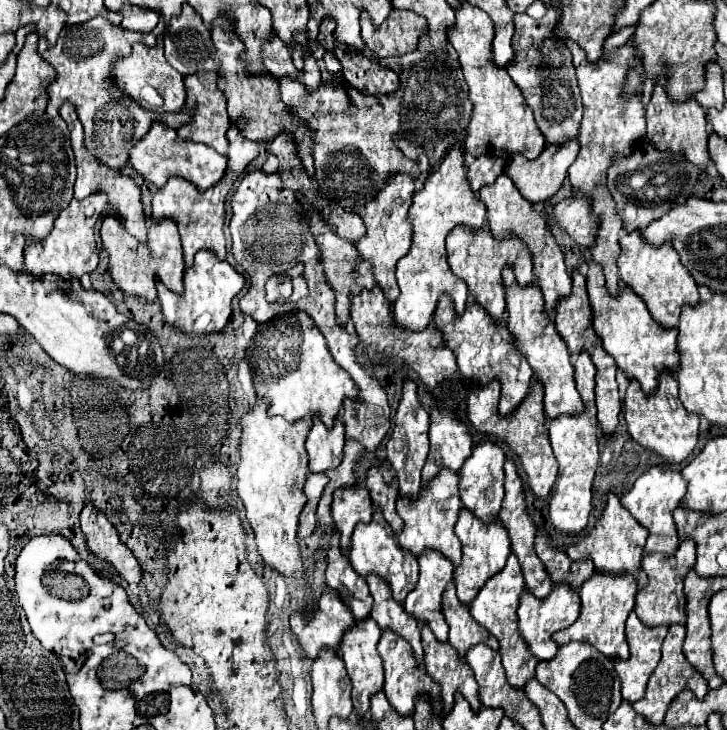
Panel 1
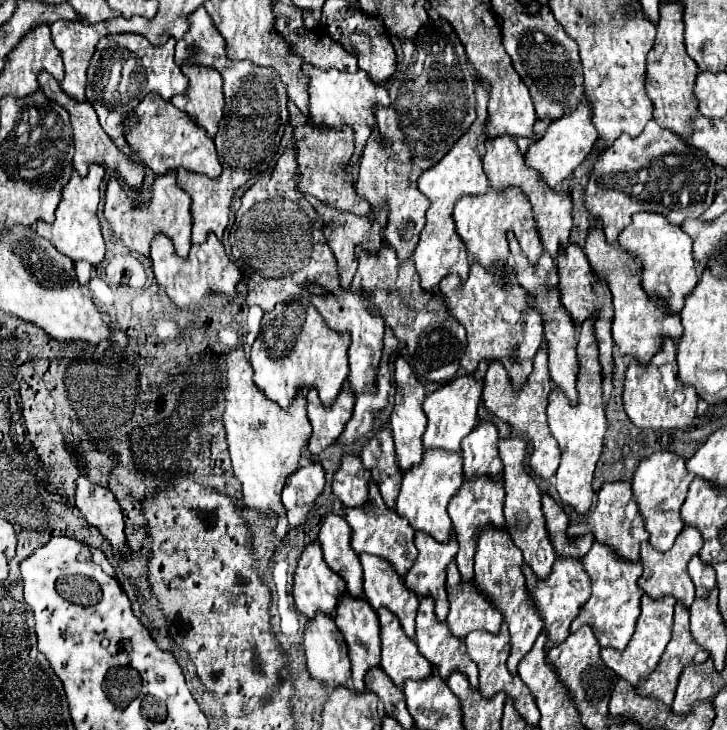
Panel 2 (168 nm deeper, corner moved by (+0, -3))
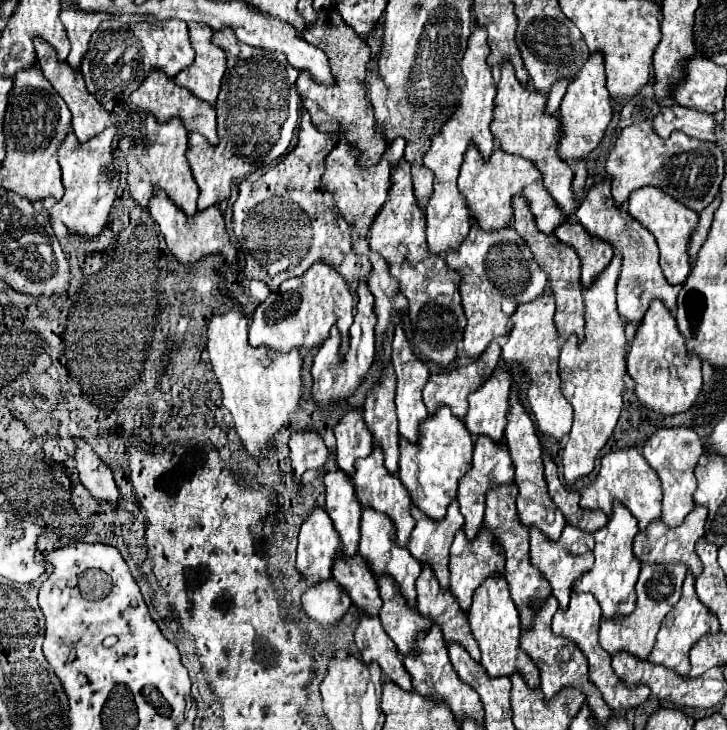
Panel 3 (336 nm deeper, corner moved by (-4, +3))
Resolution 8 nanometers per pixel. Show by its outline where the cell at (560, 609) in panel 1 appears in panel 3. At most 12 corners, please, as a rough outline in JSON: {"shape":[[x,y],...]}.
{"shape":[[566,524],[556,542],[530,530],[532,564],[568,608],[592,568],[594,536]]}

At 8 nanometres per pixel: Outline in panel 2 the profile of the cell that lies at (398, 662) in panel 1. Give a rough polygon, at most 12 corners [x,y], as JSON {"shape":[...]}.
{"shape":[[378,610],[380,668],[396,686],[426,680],[432,664],[418,652],[400,622]]}

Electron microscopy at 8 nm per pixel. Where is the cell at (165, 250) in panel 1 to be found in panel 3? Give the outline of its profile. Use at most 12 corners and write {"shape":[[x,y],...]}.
{"shape":[[146,114],[130,138],[128,190],[144,208],[154,186],[196,212],[188,130]]}

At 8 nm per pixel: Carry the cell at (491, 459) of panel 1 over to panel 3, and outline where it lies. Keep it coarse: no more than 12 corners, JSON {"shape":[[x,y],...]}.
{"shape":[[500,366],[470,396],[470,434],[504,436],[512,374]]}

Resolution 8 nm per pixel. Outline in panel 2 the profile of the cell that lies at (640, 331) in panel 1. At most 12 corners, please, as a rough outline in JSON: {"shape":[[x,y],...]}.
{"shape":[[590,228],[584,252],[612,292],[612,338],[646,364],[682,336],[640,286],[638,262]]}

